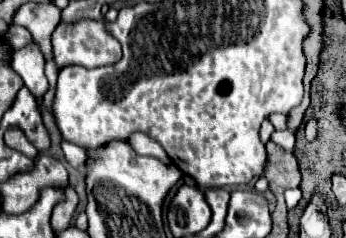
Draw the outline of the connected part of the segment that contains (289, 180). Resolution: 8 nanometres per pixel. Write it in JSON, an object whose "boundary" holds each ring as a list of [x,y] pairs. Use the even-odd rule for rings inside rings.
{"boundary":[[[268,141],[268,167],[266,167],[266,179],[270,183],[270,191],[276,195],[276,199],[282,199],[282,193],[286,189],[296,189],[300,185],[300,167],[298,159],[292,151],[286,151],[278,147],[276,143]]]}

